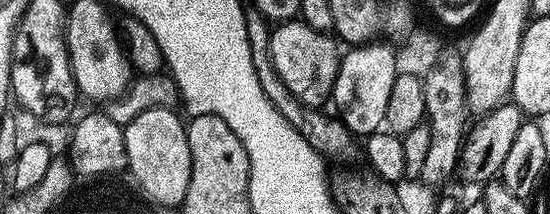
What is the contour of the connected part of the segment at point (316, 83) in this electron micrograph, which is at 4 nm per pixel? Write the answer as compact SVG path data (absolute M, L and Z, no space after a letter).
M291 19L279 24L271 32L271 59L275 70L284 81L285 87L304 106L322 107L325 106L325 101L331 100L340 62L337 44L339 42L329 32L314 29L301 19Z

